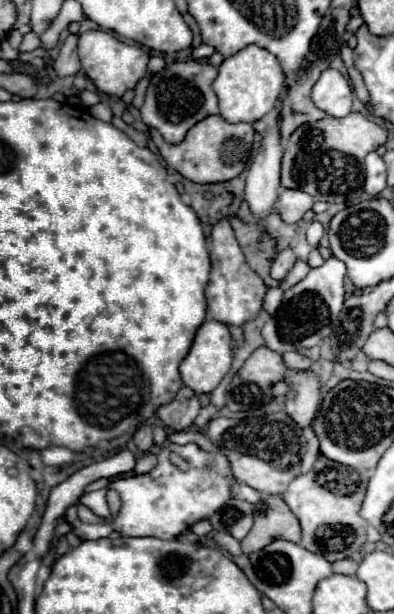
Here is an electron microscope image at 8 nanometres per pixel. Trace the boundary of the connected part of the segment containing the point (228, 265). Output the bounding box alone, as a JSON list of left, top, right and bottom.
[205,219,267,325]

